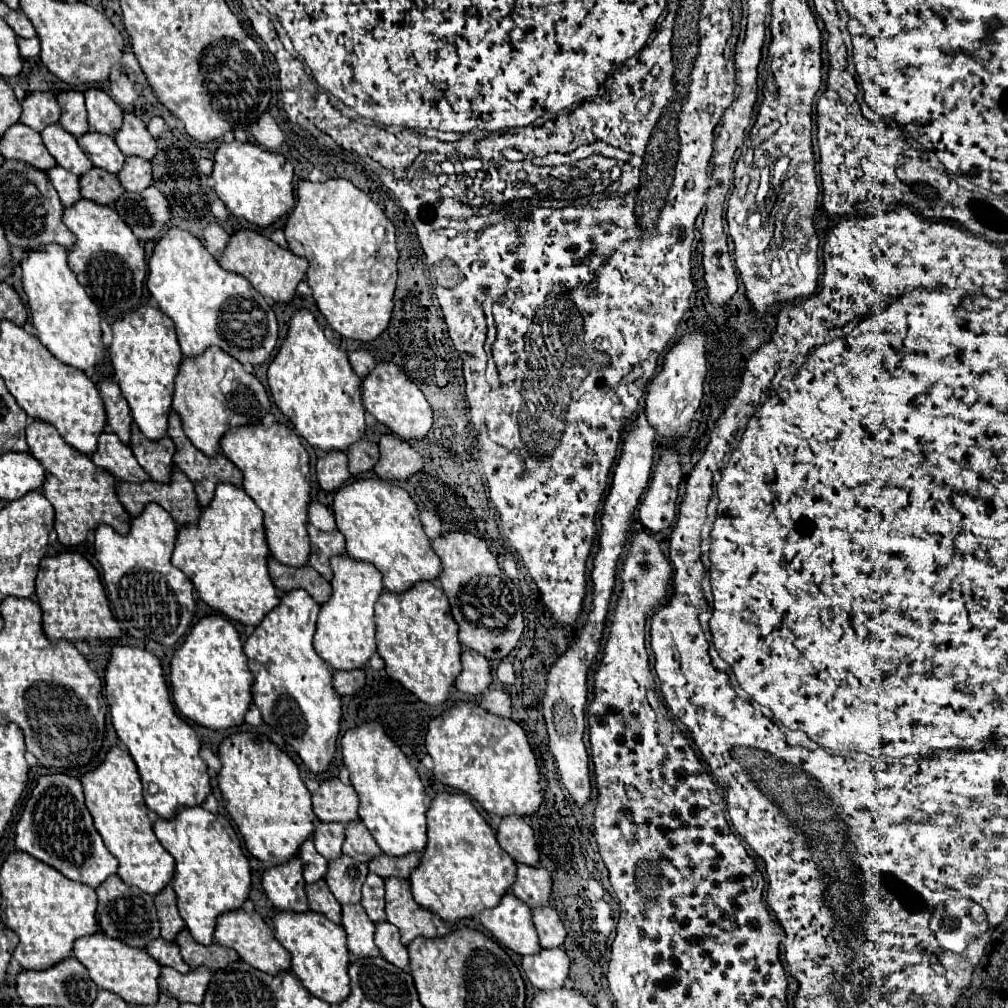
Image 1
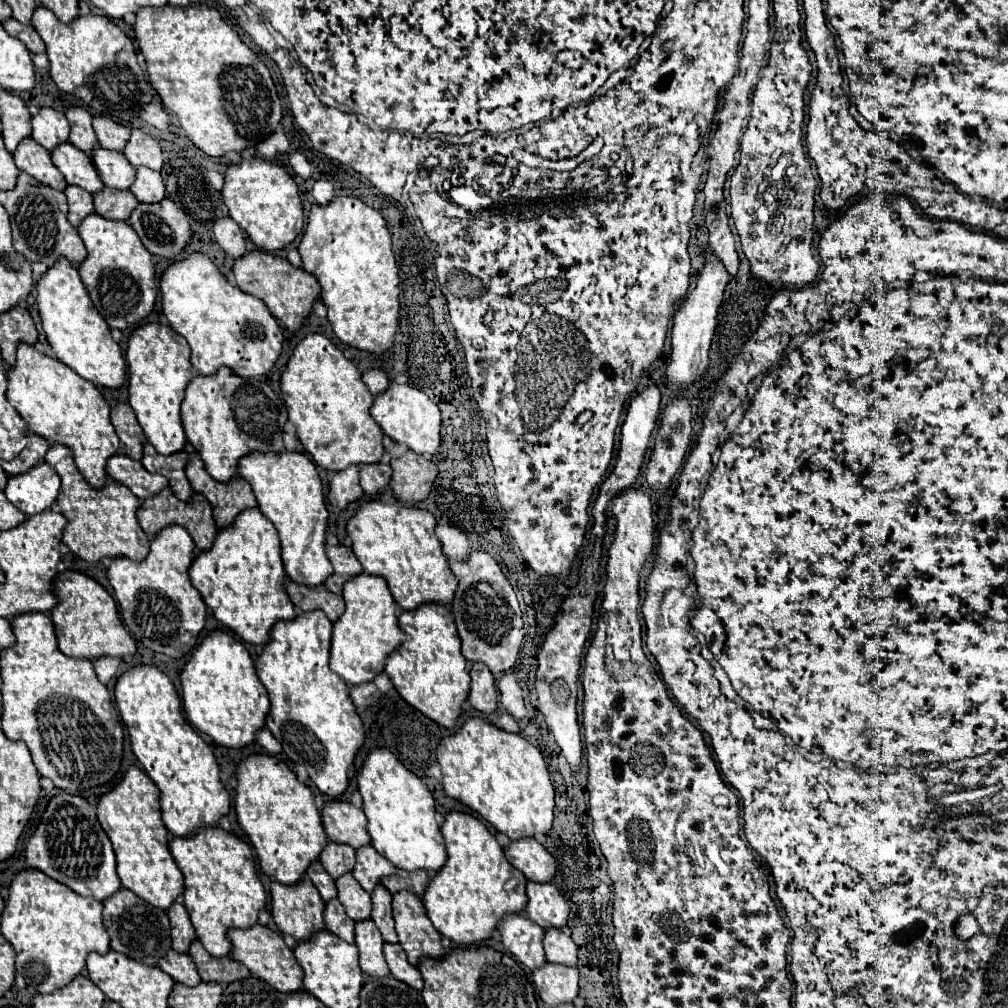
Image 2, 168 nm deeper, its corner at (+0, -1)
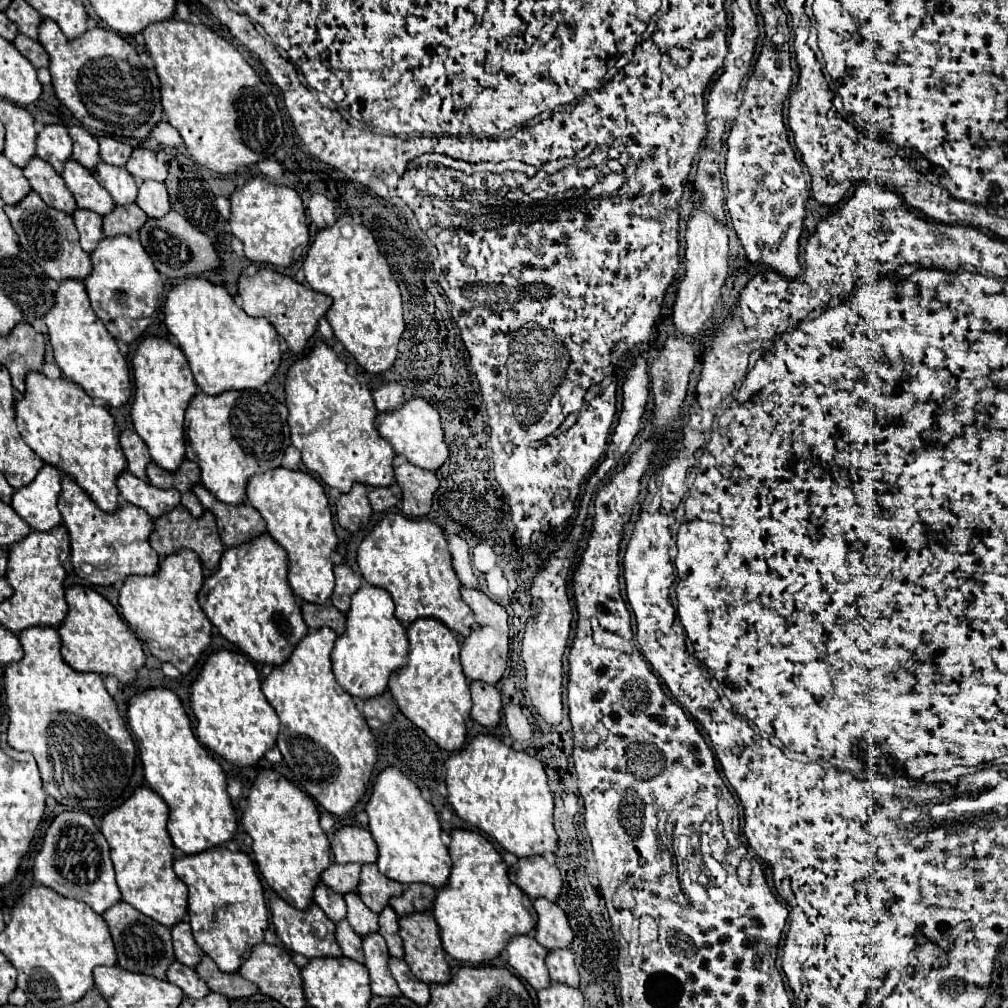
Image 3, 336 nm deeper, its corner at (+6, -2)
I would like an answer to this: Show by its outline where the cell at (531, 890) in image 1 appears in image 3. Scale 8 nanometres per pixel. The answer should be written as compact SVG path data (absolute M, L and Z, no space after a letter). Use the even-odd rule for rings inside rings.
M544 897L534 899L534 909L538 913L538 923L534 929L534 937L538 939L538 943L546 949L570 947L574 933L568 925L566 913L556 903L546 901Z

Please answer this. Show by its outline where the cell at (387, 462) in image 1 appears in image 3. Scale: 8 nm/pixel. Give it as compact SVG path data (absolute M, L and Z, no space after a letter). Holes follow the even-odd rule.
M404 463L394 467L394 477L402 489L402 511L412 519L426 515L432 505L432 495L438 489L436 475L412 463Z

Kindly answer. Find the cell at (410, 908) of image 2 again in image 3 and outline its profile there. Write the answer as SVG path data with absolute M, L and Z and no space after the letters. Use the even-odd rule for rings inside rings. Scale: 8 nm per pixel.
M406 913L406 917L398 919L400 937L404 941L404 961L416 979L424 983L446 983L450 979L450 967L444 961L444 949L438 939L438 925L432 913Z

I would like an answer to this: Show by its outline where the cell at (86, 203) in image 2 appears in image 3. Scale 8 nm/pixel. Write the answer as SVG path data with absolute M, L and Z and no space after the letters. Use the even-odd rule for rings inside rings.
M76 209L72 213L72 217L74 217L74 225L80 233L80 245L86 253L90 253L90 249L94 249L96 243L104 237L102 217L98 217L98 213L92 213L90 209Z

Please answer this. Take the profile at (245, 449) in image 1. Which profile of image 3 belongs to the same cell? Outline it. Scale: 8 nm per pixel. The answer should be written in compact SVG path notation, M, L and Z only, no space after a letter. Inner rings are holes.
M278 467L278 469L270 469L270 473L258 473L254 477L250 477L248 487L246 487L246 497L250 501L252 507L256 507L262 515L262 519L266 521L266 531L270 533L270 537L274 537L274 541L278 545L282 545L288 553L288 583L292 587L292 591L310 603L326 603L332 595L334 589L334 573L332 573L332 551L336 549L336 533L334 533L334 525L332 525L332 511L328 505L328 499L324 495L324 487L306 471L292 471L286 467Z

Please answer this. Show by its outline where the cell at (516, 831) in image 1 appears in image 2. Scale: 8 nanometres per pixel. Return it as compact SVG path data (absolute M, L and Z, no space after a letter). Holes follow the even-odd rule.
M536 838L510 842L504 854L508 862L526 876L526 880L546 884L556 874L554 856Z

